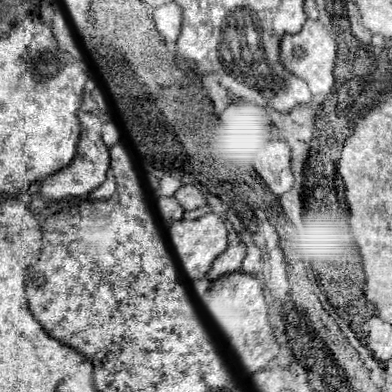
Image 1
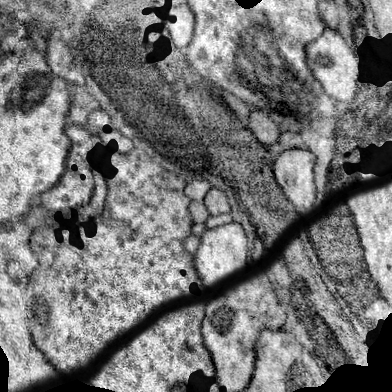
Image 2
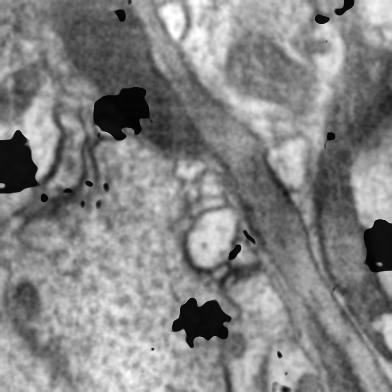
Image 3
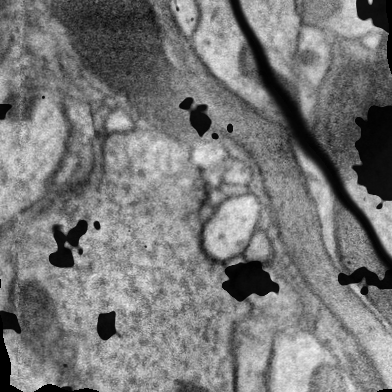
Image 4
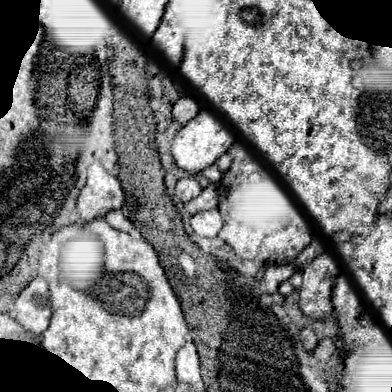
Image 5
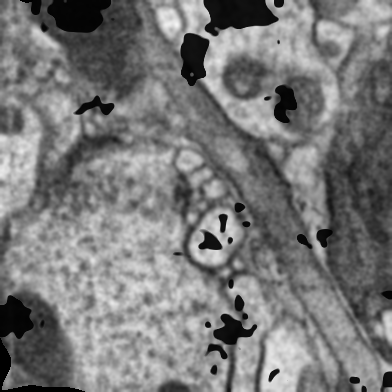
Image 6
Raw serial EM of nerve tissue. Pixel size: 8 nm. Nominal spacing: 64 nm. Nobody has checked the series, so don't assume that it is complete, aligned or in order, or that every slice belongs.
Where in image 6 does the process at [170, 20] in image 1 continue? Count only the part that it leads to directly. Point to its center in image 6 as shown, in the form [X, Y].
[168, 21]

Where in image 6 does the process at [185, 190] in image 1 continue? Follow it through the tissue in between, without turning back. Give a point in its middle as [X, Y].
[212, 190]

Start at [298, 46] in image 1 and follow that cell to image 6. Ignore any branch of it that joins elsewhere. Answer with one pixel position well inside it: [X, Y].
[336, 41]

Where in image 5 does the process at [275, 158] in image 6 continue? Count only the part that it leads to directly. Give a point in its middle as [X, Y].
[116, 218]

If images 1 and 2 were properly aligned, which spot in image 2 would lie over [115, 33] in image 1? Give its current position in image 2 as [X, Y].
[133, 34]

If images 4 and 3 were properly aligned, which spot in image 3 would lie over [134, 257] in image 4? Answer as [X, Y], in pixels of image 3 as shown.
[122, 264]

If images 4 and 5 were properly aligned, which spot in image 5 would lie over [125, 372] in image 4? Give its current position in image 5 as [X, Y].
[309, 49]

